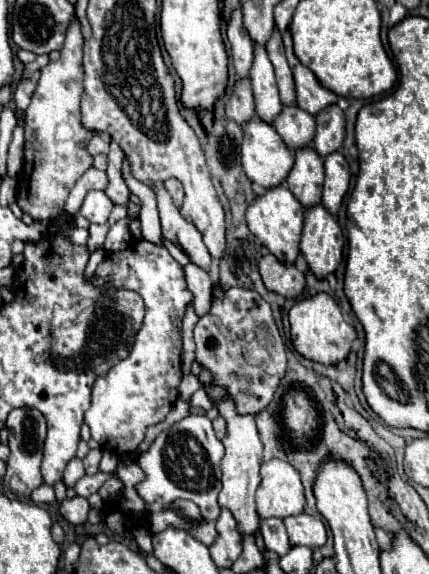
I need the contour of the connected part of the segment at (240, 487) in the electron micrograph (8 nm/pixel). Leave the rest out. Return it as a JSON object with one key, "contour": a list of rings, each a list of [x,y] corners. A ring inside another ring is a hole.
{"contour":[[[212,381],[202,387],[208,399],[212,401],[212,405],[218,409],[220,417],[224,417],[226,421],[226,437],[222,439],[226,447],[226,455],[222,459],[222,491],[218,495],[218,503],[222,509],[232,511],[232,517],[236,519],[236,529],[240,531],[242,539],[246,535],[256,537],[260,527],[260,517],[256,513],[254,493],[260,485],[260,463],[262,463],[262,441],[256,431],[256,421],[252,415],[240,415],[236,411],[236,401],[228,395],[228,391],[224,391],[224,387],[216,387],[216,383]],[[216,391],[220,391],[220,395],[216,395]]]}

